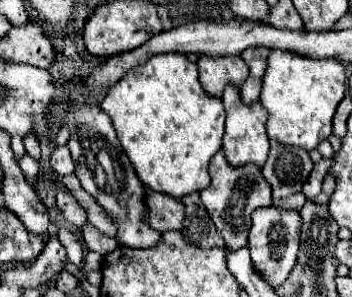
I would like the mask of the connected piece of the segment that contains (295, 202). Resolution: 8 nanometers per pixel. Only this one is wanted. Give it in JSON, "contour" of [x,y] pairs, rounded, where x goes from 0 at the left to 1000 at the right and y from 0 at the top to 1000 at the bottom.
{"contour":[[[858,650],[830,657],[830,670],[801,670],[795,684],[784,684],[784,677],[778,677],[778,690],[784,690],[784,697],[818,697],[818,704],[841,704],[841,710],[852,710],[852,704],[864,697],[864,684],[869,684],[869,663],[864,663]]]}

